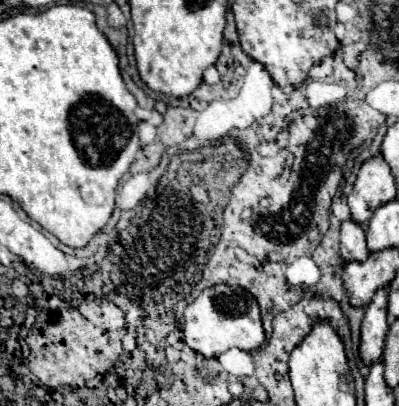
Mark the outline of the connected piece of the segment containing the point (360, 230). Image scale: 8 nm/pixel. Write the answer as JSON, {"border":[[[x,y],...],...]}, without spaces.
{"border":[[[352,218],[342,222],[342,238],[340,238],[340,254],[346,262],[350,260],[366,260],[366,224],[356,224]]]}

